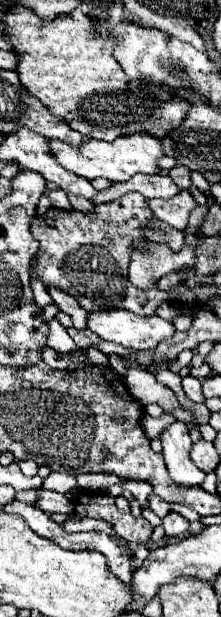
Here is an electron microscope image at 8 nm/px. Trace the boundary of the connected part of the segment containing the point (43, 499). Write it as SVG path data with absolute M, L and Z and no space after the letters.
M36 489L38 499L36 499L36 507L46 511L46 513L72 513L72 501L66 499L64 495L56 493L56 491L48 491L48 489Z

